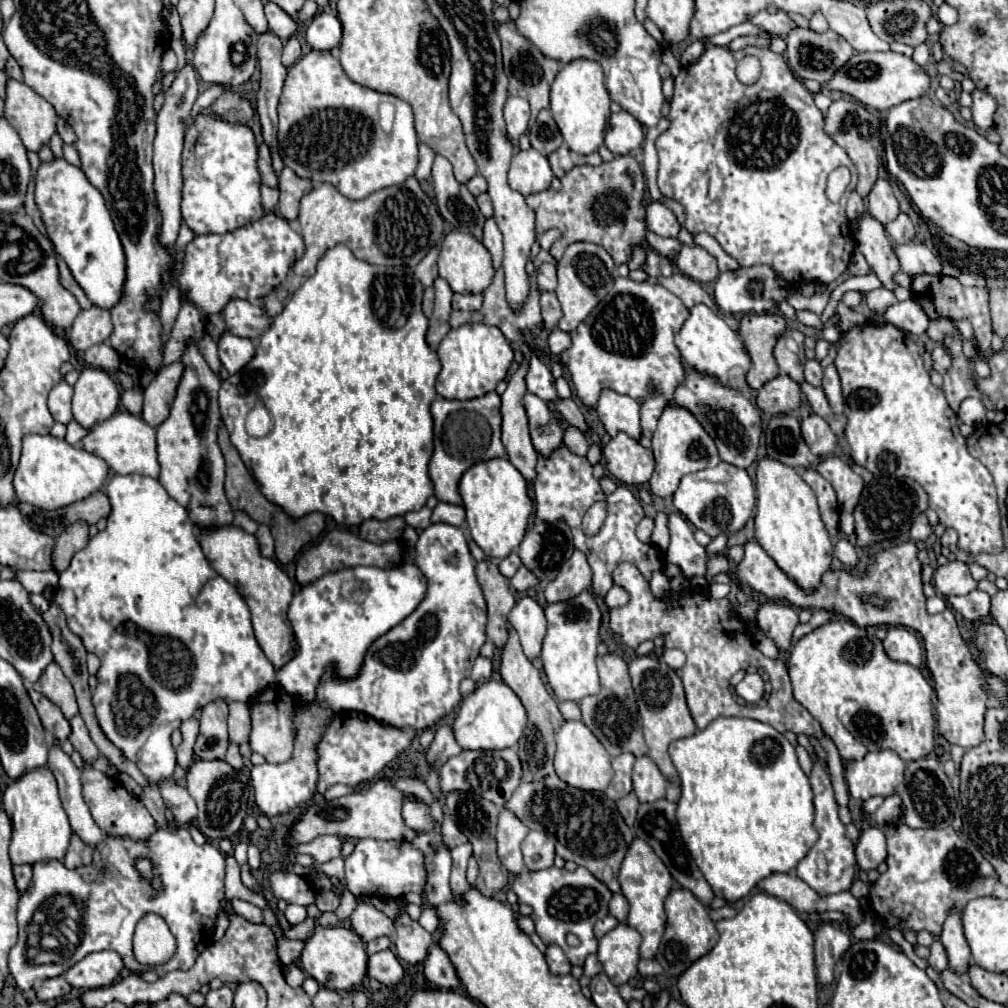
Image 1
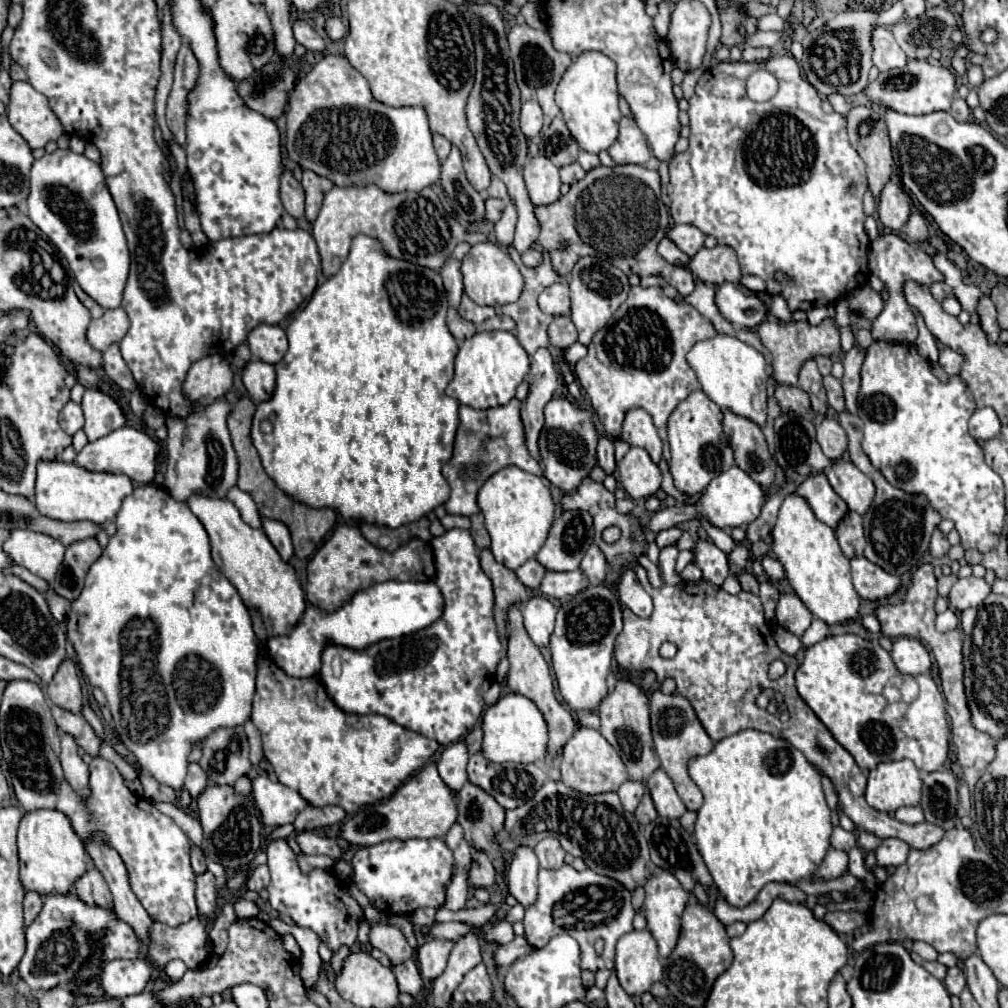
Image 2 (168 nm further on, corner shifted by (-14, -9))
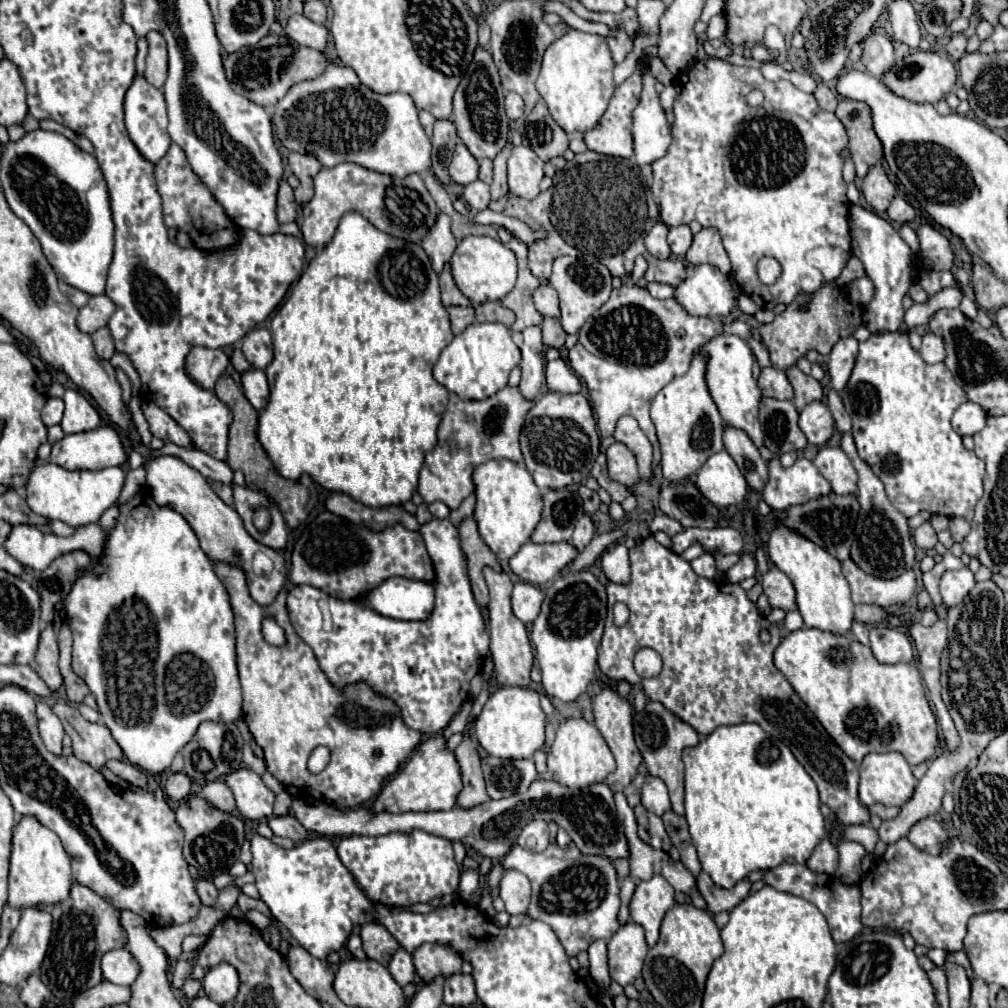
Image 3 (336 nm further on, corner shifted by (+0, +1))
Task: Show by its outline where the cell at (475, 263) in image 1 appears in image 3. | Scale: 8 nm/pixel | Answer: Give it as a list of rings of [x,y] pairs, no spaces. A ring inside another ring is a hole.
[[[466,236],[458,242],[458,248],[450,260],[452,276],[460,292],[472,300],[472,304],[482,304],[488,300],[502,300],[516,284],[516,256],[500,240],[488,236]]]

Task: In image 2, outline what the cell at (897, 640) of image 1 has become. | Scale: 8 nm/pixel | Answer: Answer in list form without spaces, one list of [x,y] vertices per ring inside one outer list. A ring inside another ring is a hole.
[[[896,638],[890,656],[896,668],[904,674],[928,674],[932,666],[928,650],[916,638]]]

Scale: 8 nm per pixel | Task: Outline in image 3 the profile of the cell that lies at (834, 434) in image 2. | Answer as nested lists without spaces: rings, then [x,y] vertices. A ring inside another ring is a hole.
[[[824,402],[808,404],[808,408],[800,412],[800,428],[810,444],[826,444],[834,432],[834,418],[828,412],[828,406]]]

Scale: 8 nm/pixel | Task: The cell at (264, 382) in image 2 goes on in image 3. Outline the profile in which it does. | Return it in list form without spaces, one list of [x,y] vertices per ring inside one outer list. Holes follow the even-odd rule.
[[[250,368],[250,370],[242,372],[242,390],[244,390],[246,398],[250,400],[250,404],[256,410],[262,410],[264,404],[268,402],[268,382],[266,382],[264,370]]]

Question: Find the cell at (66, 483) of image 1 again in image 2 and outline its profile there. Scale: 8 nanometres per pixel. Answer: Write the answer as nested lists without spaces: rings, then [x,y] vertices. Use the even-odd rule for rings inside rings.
[[[60,460],[40,462],[36,478],[36,508],[40,514],[54,520],[62,522],[90,520],[102,526],[106,520],[116,518],[122,498],[126,498],[130,490],[134,490],[132,480],[124,474],[88,472],[76,464],[66,464]]]

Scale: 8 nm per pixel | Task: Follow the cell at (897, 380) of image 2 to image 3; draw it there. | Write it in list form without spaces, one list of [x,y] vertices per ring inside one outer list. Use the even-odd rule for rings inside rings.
[[[904,330],[888,334],[872,334],[860,342],[854,372],[840,392],[844,408],[852,418],[852,436],[858,448],[858,456],[876,472],[884,482],[888,498],[904,516],[916,516],[920,510],[932,514],[944,514],[948,518],[966,518],[972,522],[974,508],[982,496],[984,462],[964,448],[960,434],[952,428],[952,412],[966,402],[966,392],[956,384],[952,372],[944,362],[926,364],[916,350],[912,350],[908,334]]]

